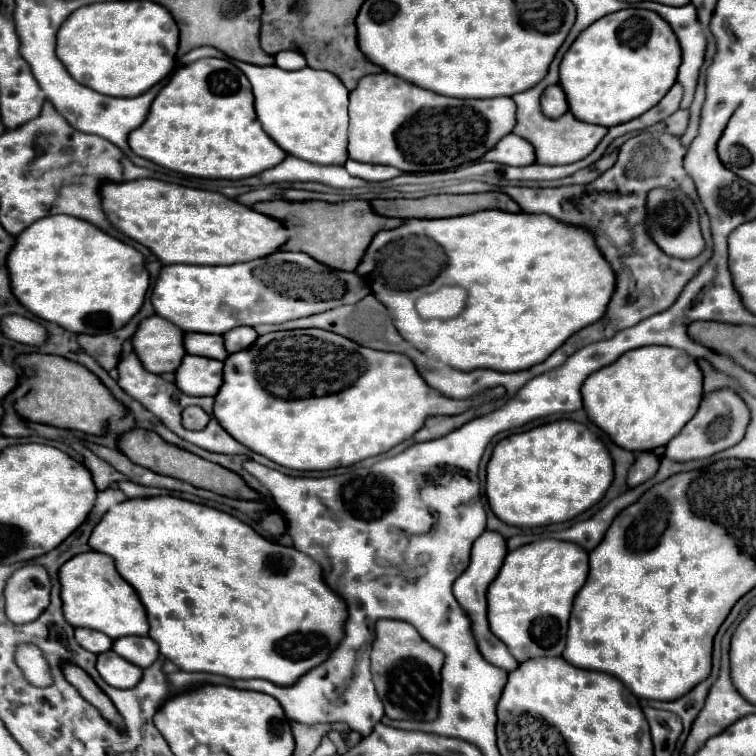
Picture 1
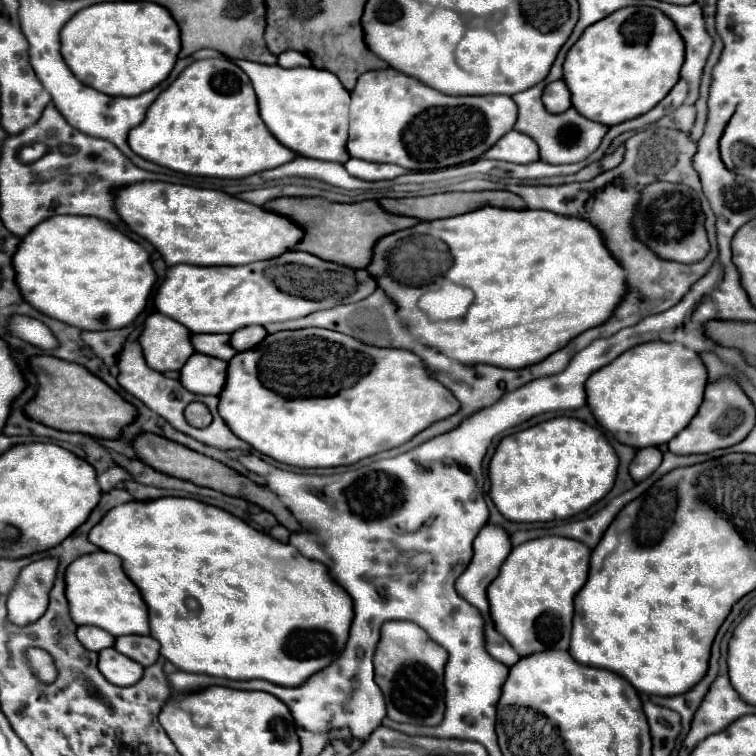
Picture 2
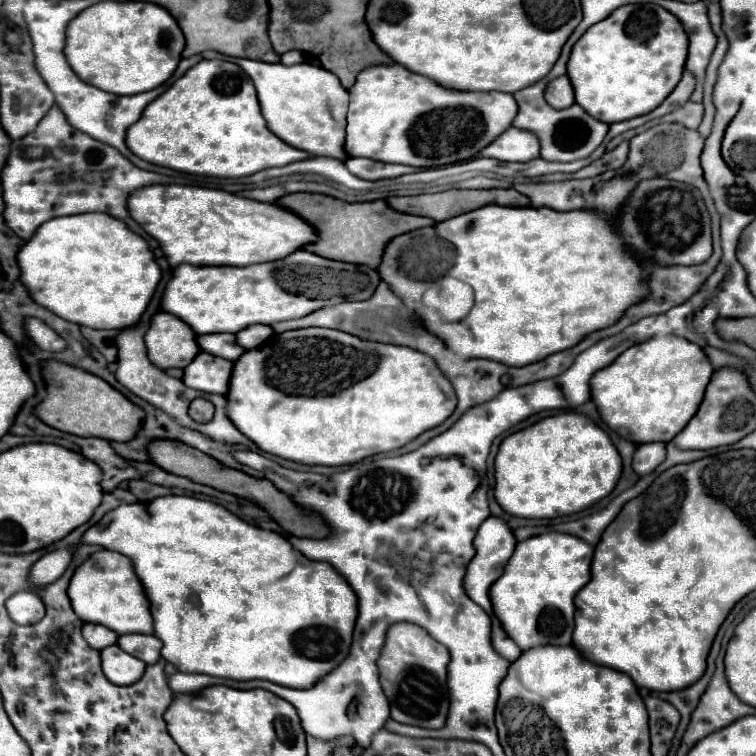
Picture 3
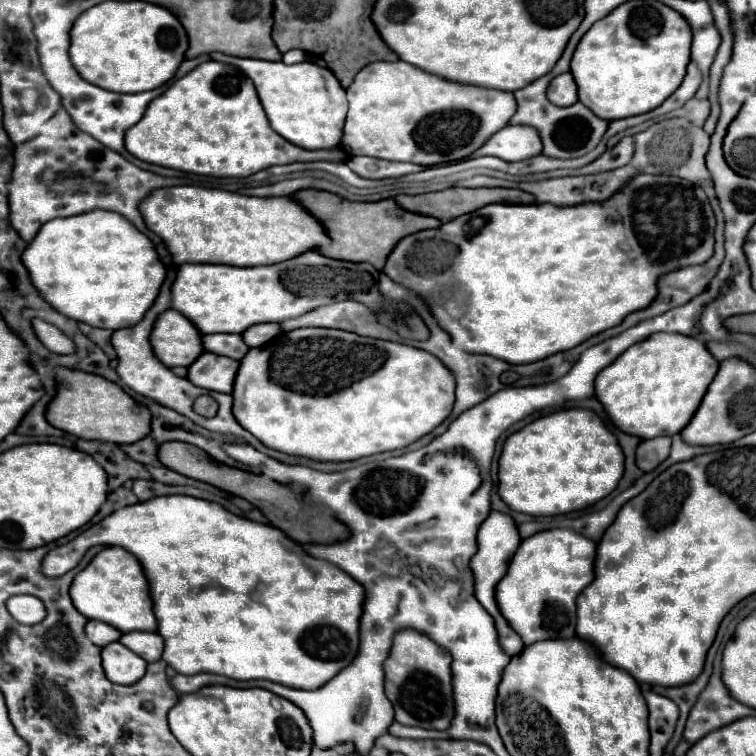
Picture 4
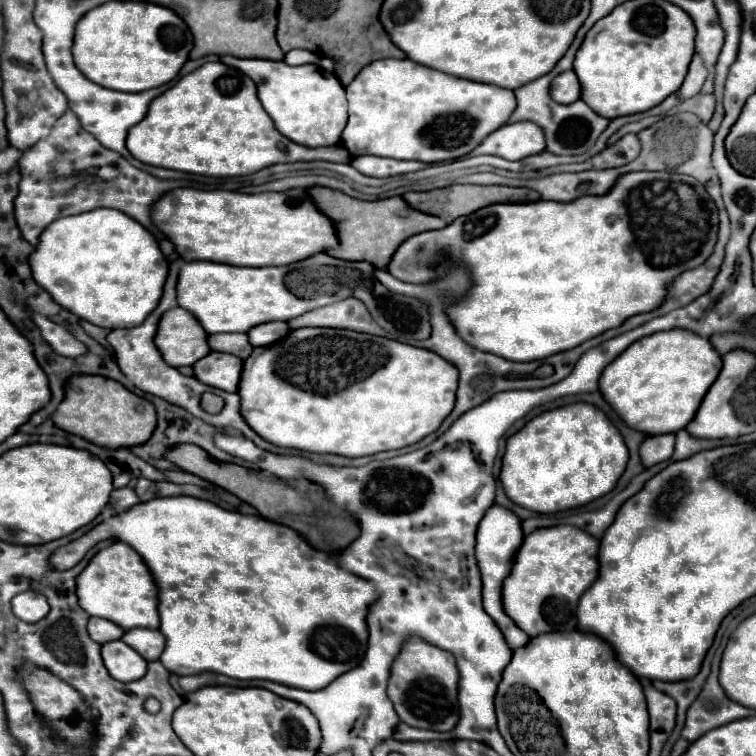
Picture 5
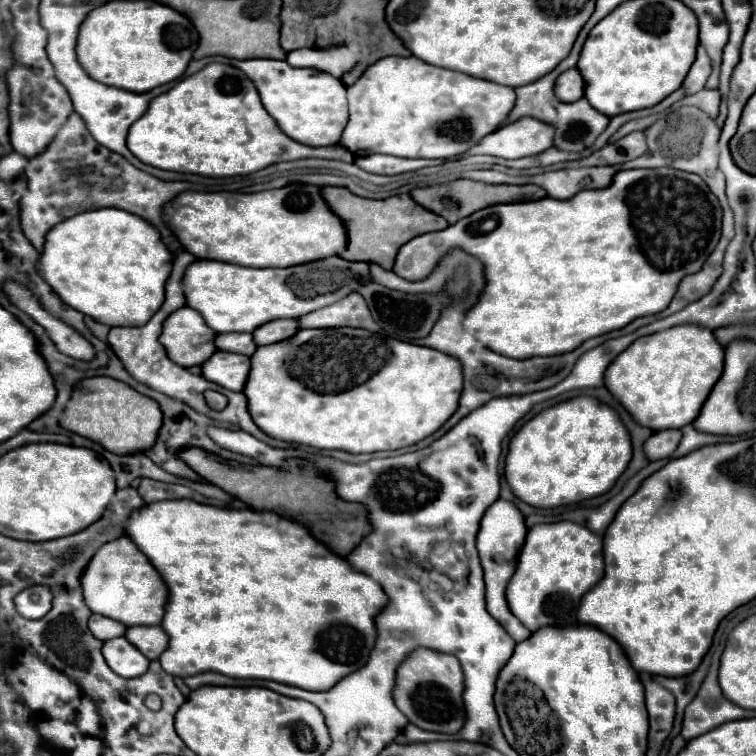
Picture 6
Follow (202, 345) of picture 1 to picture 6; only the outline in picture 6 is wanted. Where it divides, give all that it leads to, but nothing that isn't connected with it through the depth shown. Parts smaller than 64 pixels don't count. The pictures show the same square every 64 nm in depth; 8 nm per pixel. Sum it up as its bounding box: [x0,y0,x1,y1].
[214,334,256,356]

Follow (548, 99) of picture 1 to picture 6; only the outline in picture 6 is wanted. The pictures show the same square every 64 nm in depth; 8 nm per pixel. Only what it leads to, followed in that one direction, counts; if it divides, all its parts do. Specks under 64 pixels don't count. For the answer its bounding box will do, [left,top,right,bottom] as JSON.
[554,68,584,102]

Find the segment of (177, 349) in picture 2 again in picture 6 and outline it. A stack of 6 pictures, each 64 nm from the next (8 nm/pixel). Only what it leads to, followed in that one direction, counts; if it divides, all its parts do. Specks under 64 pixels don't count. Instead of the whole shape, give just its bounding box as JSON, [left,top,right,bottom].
[160,306,216,368]

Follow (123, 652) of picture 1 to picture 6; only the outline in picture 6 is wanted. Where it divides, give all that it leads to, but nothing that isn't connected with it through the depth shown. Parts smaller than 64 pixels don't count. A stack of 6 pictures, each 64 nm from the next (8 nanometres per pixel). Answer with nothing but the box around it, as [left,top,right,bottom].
[126,626,168,660]

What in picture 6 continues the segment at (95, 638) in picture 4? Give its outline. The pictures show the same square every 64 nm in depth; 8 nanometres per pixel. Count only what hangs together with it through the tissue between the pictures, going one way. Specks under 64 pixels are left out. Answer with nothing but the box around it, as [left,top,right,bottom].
[88,614,126,642]

